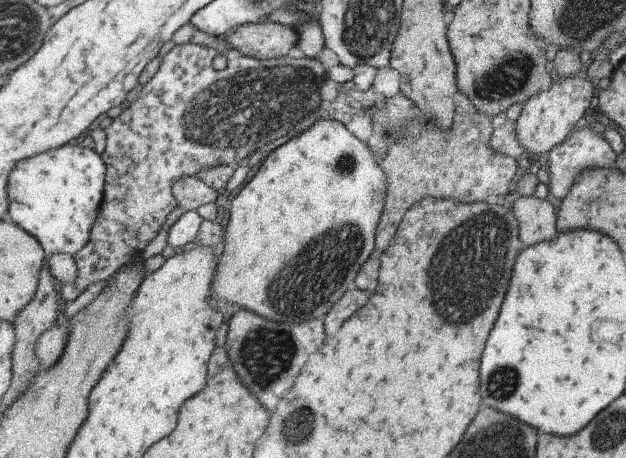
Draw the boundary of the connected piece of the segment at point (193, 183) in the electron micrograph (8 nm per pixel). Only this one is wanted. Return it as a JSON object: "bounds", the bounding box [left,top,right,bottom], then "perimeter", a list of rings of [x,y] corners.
{"bounds":[173,176,224,212],"perimeter":[[[185,176],[173,185],[173,195],[177,198],[178,205],[188,212],[198,210],[208,203],[220,203],[224,193],[209,187],[197,176]]]}

